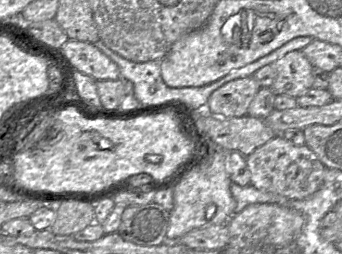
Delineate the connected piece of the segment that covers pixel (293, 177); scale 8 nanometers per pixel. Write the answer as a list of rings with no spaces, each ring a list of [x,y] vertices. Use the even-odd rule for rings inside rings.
[[[275,136],[246,157],[250,185],[289,199],[302,200],[317,192],[323,184],[326,167],[306,145],[297,146]]]

